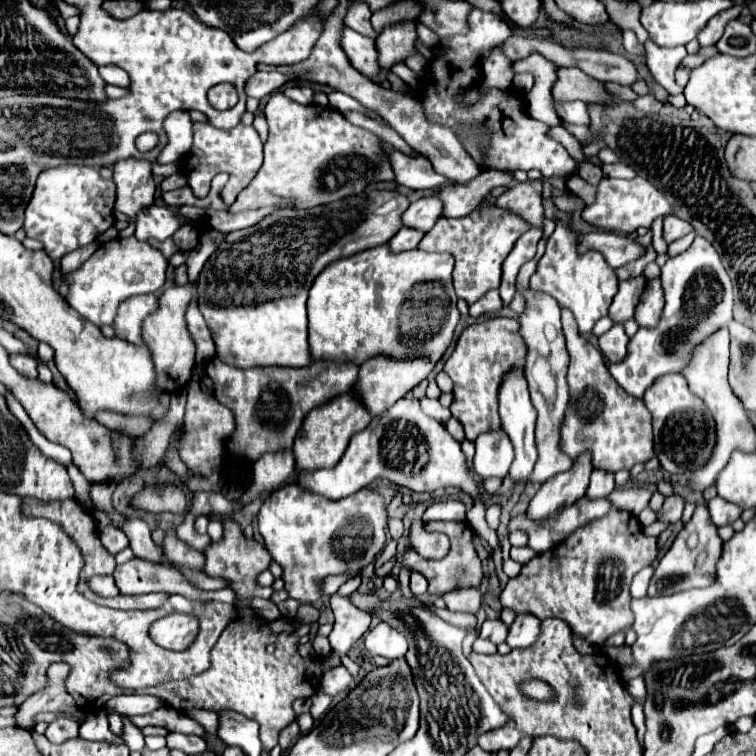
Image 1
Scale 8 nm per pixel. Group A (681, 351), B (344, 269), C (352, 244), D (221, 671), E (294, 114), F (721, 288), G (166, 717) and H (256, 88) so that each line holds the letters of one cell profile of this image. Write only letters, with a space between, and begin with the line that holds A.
A F
B
C
D
E
G
H

